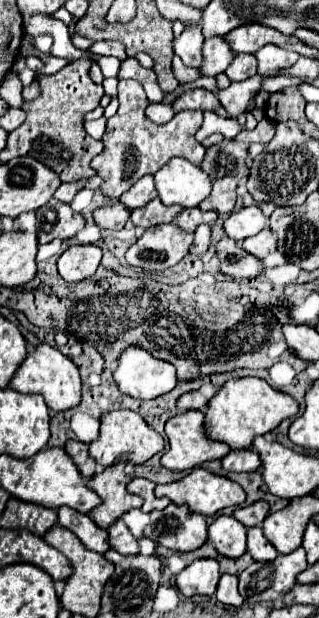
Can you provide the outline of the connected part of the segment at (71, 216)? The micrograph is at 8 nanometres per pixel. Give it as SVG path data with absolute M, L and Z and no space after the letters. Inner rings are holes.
M50 200L40 210L36 210L36 234L40 244L48 244L54 238L68 240L84 228L82 214L74 212L68 204Z

